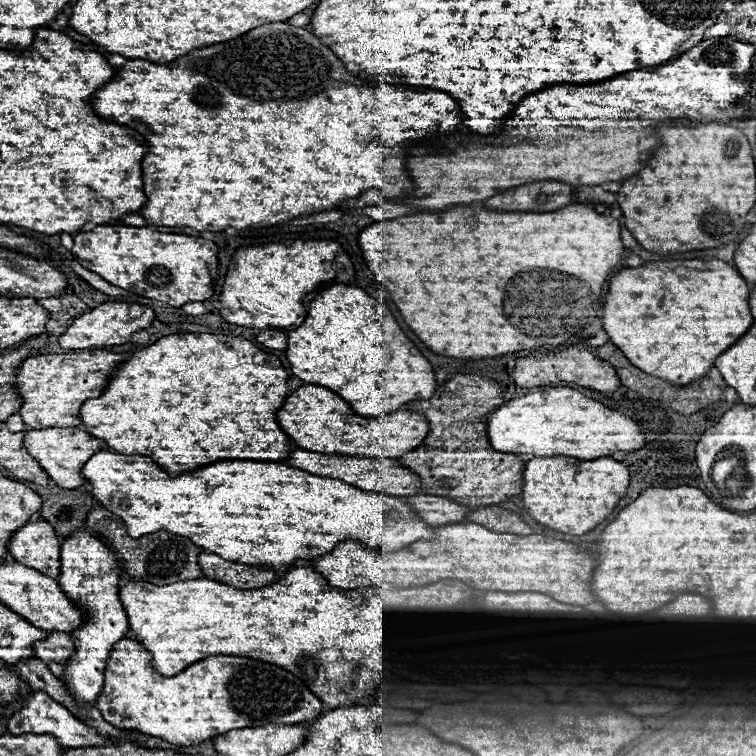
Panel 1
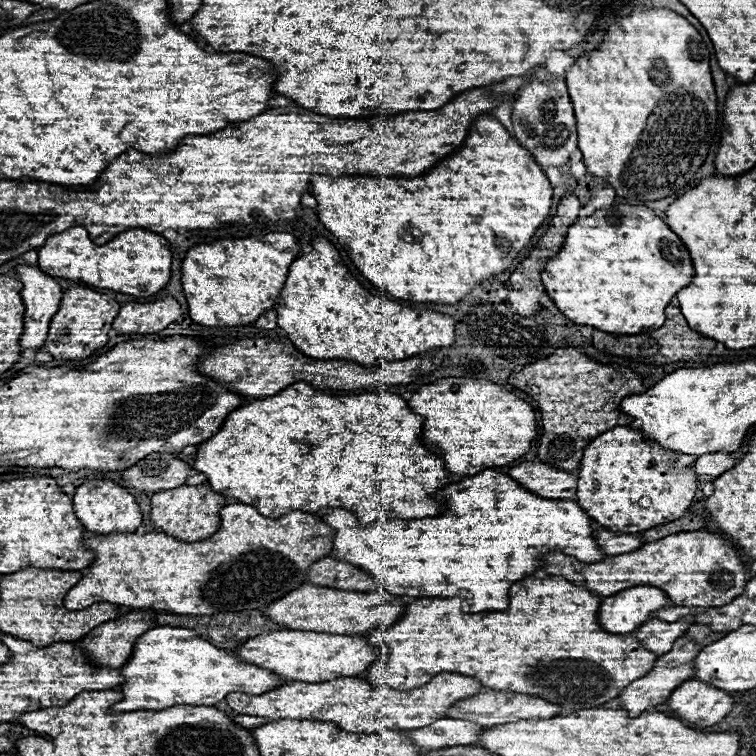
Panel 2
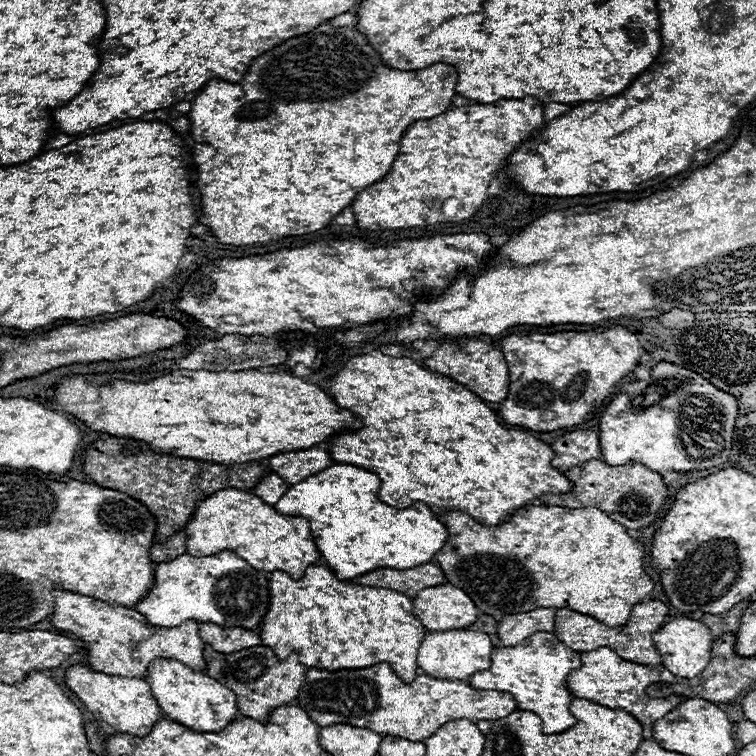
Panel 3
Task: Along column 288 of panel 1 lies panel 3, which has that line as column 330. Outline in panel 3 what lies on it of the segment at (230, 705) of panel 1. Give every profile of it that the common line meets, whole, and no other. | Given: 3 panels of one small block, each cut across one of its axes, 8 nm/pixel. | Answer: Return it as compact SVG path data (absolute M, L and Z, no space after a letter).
M376 664L372 668L362 668L362 670L338 670L338 672L328 672L328 670L306 670L306 686L300 690L296 702L298 706L308 712L308 716L318 724L318 726L330 726L330 724L350 724L358 728L368 728L378 734L394 734L412 742L422 742L424 738L430 738L442 724L452 722L452 720L498 720L508 716L510 712L518 710L514 696L508 692L498 692L498 690L476 690L466 682L454 682L454 680L438 680L432 676L418 676L412 684L406 684L404 680L398 678L398 674L390 668L390 664Z

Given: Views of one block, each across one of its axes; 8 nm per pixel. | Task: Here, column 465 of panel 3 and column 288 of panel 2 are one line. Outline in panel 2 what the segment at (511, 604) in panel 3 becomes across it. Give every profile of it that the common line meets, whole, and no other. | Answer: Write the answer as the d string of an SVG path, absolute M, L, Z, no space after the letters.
M240 502L226 504L220 510L220 530L202 542L184 542L164 532L138 534L90 534L84 538L84 546L94 552L94 562L84 568L80 584L72 586L64 596L64 608L70 611L88 608L88 604L110 602L130 608L150 608L186 616L210 616L212 612L240 612L240 610L262 610L270 600L278 600L284 592L306 584L304 572L320 558L332 552L332 528L328 528L314 514L300 510L288 512L282 518L266 518L256 508Z

